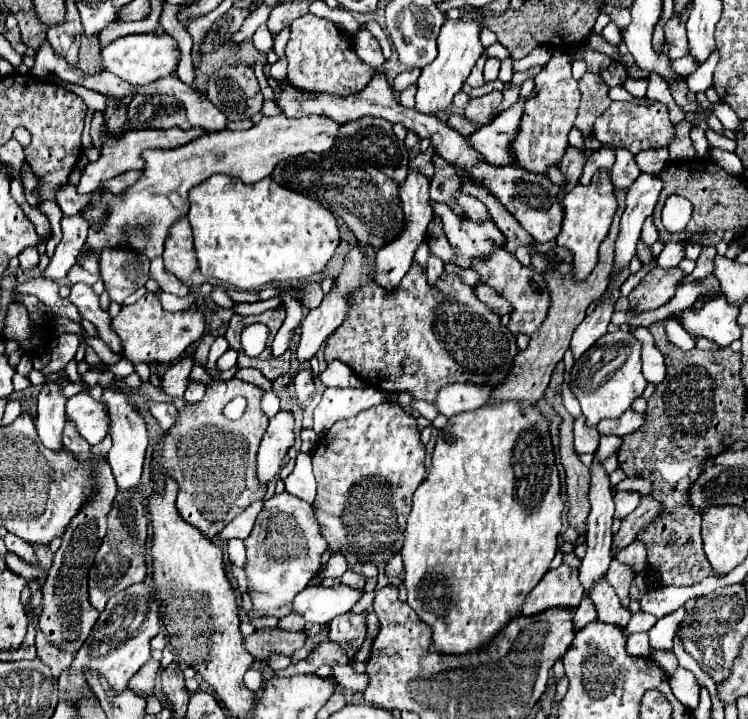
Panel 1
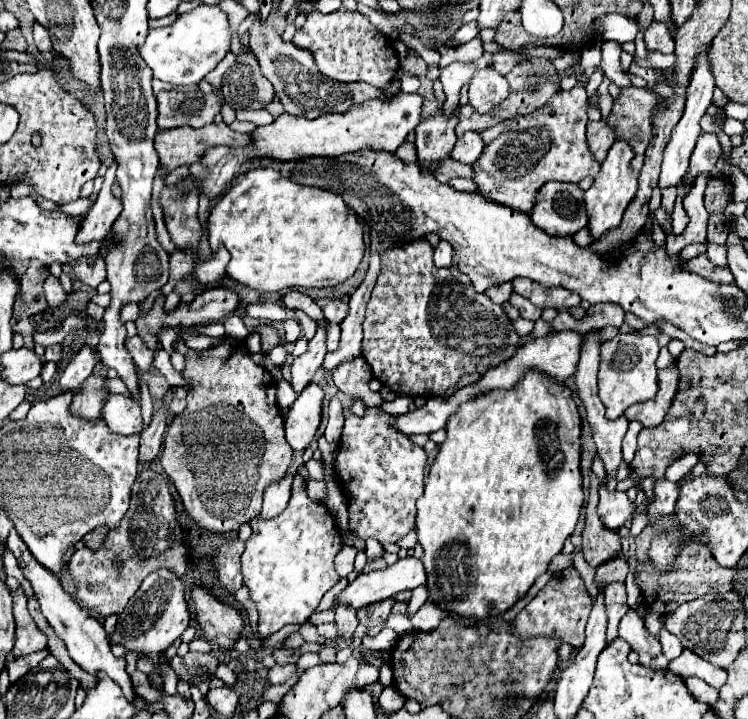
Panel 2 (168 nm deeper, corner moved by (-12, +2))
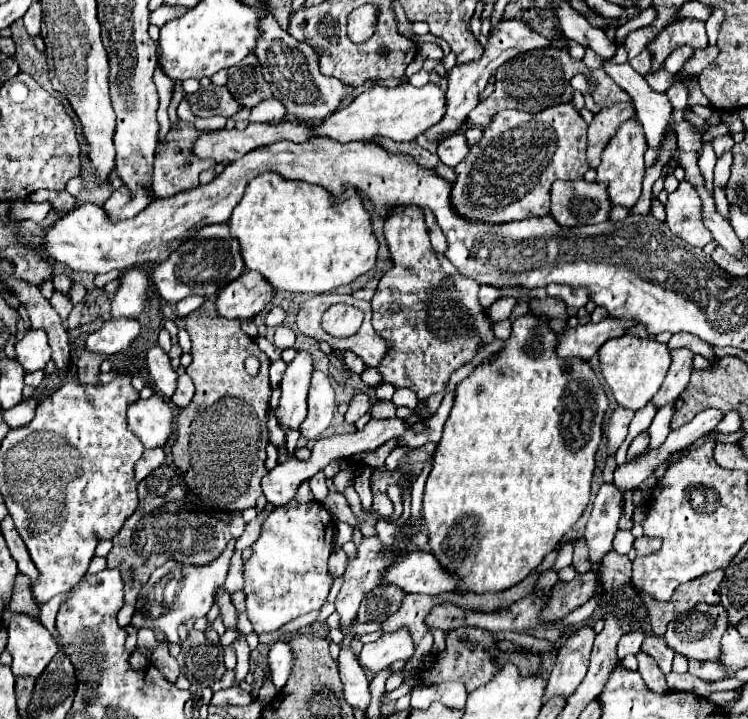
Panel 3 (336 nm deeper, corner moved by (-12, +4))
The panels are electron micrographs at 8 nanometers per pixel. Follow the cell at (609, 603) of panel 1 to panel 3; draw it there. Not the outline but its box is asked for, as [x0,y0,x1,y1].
[636,653,668,695]

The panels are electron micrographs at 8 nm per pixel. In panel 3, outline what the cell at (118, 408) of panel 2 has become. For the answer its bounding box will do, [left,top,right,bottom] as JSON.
[128,395,174,449]

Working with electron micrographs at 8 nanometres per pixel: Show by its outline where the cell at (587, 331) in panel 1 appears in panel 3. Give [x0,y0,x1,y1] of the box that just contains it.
[606,407,634,455]

